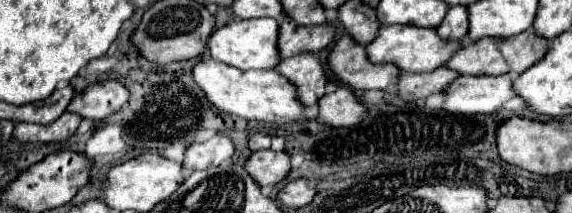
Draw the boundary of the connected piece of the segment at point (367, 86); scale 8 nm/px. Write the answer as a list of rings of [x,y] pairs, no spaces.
[[[349,34],[339,38],[329,56],[331,70],[341,84],[355,92],[385,90],[397,84],[399,68],[395,64],[371,64],[365,46],[357,44]]]

